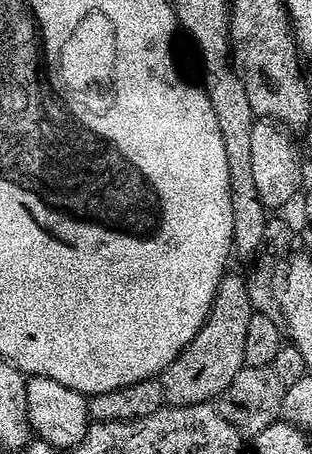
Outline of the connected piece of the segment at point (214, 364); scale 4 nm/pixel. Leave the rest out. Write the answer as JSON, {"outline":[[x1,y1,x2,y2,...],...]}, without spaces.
{"outline":[[233,273,223,275,204,325,196,333,196,337,192,337,190,344,162,370,160,376,162,397,169,406,183,407,184,405,208,403,217,400,218,396,224,393,224,389,232,385,232,377,236,377,236,373,240,373,240,369,244,366,244,329,248,325,251,314,252,308,246,288,246,279,243,276,233,275]]}

